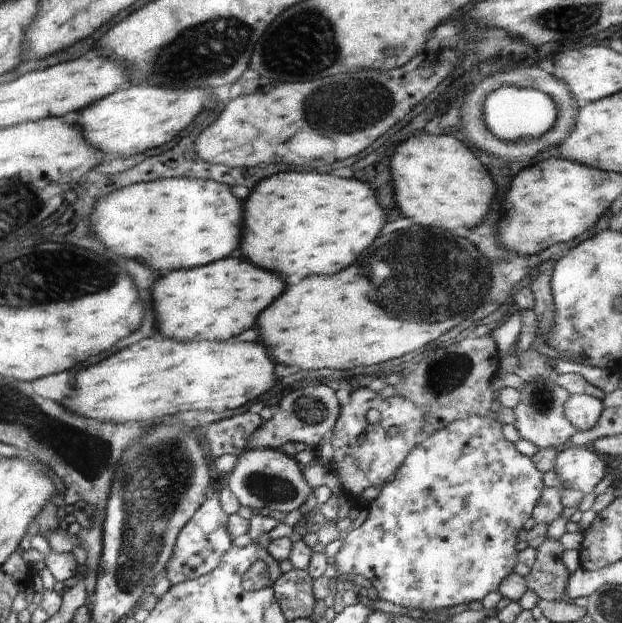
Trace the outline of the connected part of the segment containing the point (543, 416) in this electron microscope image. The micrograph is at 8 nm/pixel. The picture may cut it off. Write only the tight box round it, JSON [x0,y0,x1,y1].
[512,372,576,449]

